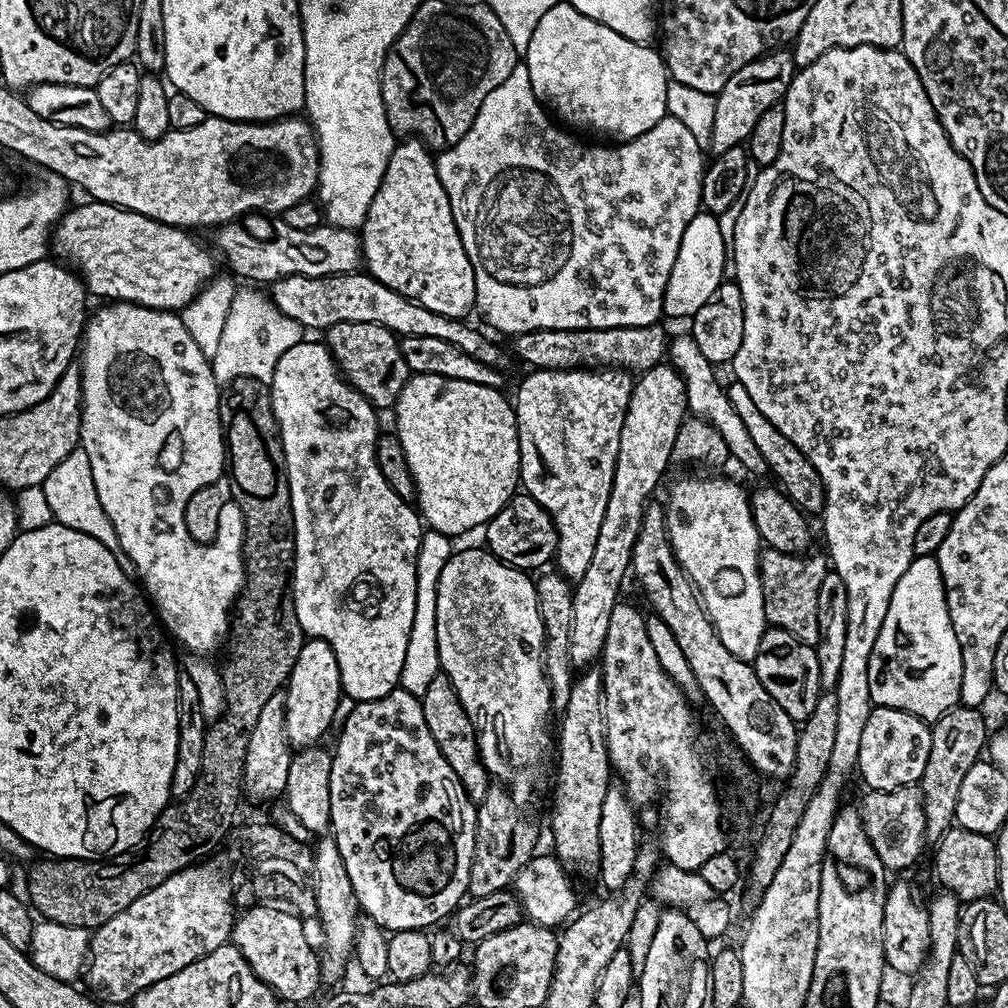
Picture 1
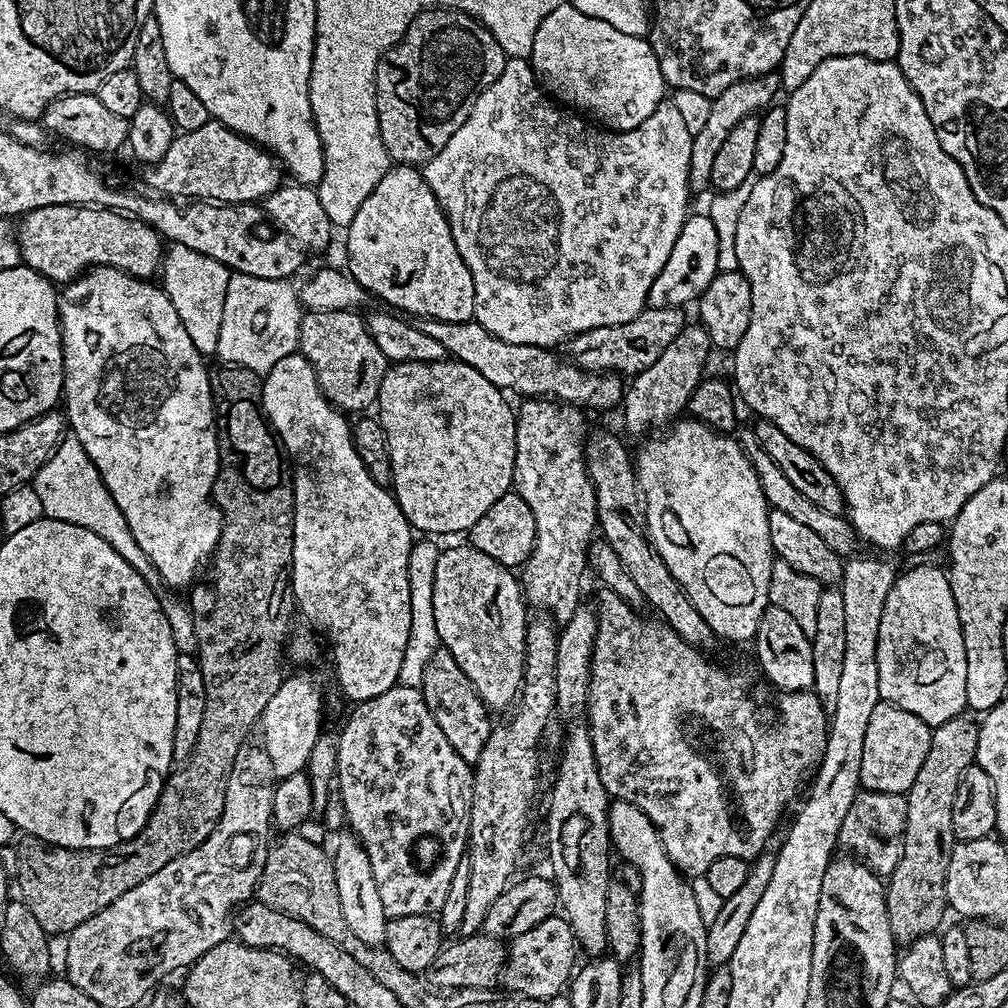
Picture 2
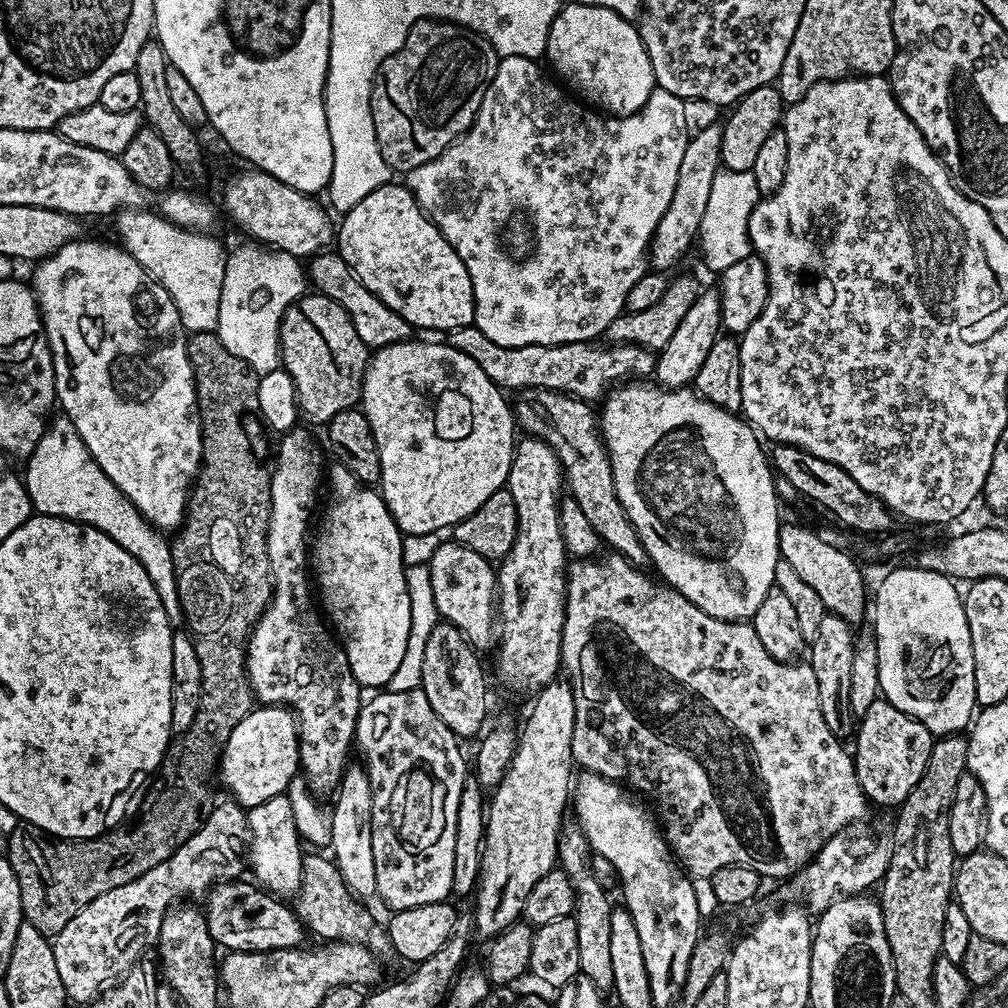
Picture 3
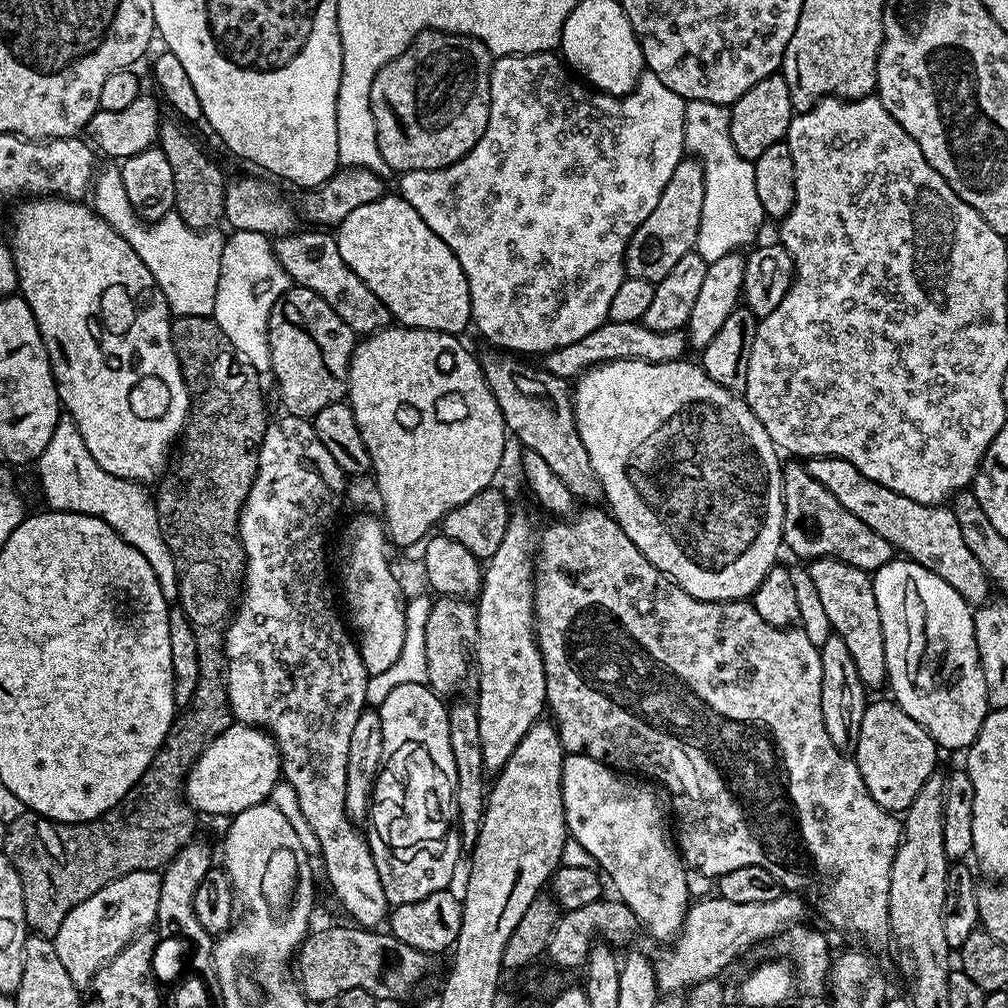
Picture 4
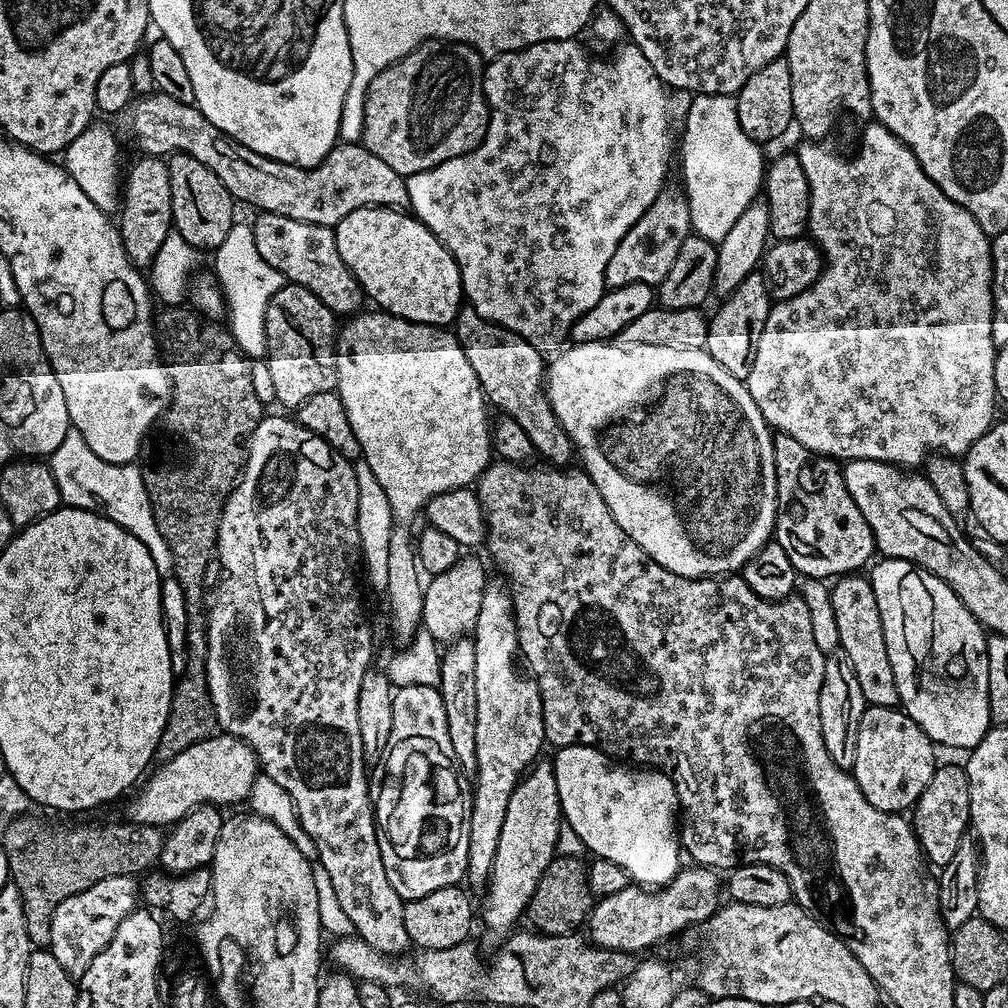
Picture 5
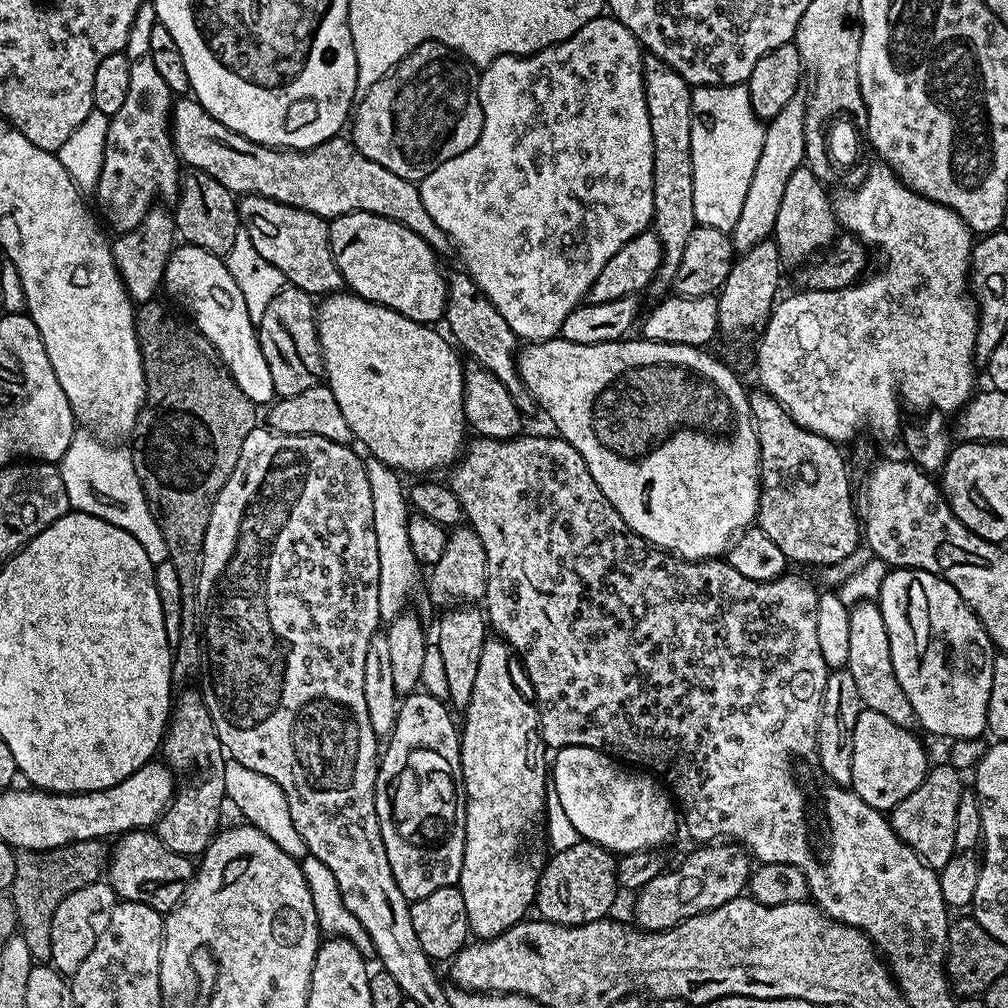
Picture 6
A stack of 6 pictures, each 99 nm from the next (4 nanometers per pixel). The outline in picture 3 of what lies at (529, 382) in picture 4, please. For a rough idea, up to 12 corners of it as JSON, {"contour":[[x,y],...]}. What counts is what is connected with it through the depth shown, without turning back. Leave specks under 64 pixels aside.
{"contour":[[521,388],[516,423],[560,459],[601,541],[649,563],[614,490],[593,405]]}

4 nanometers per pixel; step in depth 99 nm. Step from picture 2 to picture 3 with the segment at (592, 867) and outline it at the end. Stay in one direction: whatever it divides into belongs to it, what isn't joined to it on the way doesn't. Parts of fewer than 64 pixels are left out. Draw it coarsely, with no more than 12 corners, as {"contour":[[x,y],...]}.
{"contour":[[579,824],[560,830],[557,859],[576,894],[578,972],[611,989],[614,904],[592,874]]}

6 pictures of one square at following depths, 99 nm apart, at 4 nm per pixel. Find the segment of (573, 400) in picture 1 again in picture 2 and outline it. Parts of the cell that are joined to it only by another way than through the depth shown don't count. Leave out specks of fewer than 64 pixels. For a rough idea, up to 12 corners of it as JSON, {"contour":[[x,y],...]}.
{"contour":[[575,404],[516,414],[512,488],[534,513],[524,599],[581,607],[596,491]]}

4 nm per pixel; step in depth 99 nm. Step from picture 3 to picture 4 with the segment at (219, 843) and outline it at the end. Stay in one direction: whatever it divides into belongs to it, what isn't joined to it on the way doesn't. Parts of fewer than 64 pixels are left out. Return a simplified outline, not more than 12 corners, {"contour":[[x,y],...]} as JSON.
{"contour":[[160,872],[102,886],[54,943],[76,988],[155,925]]}

